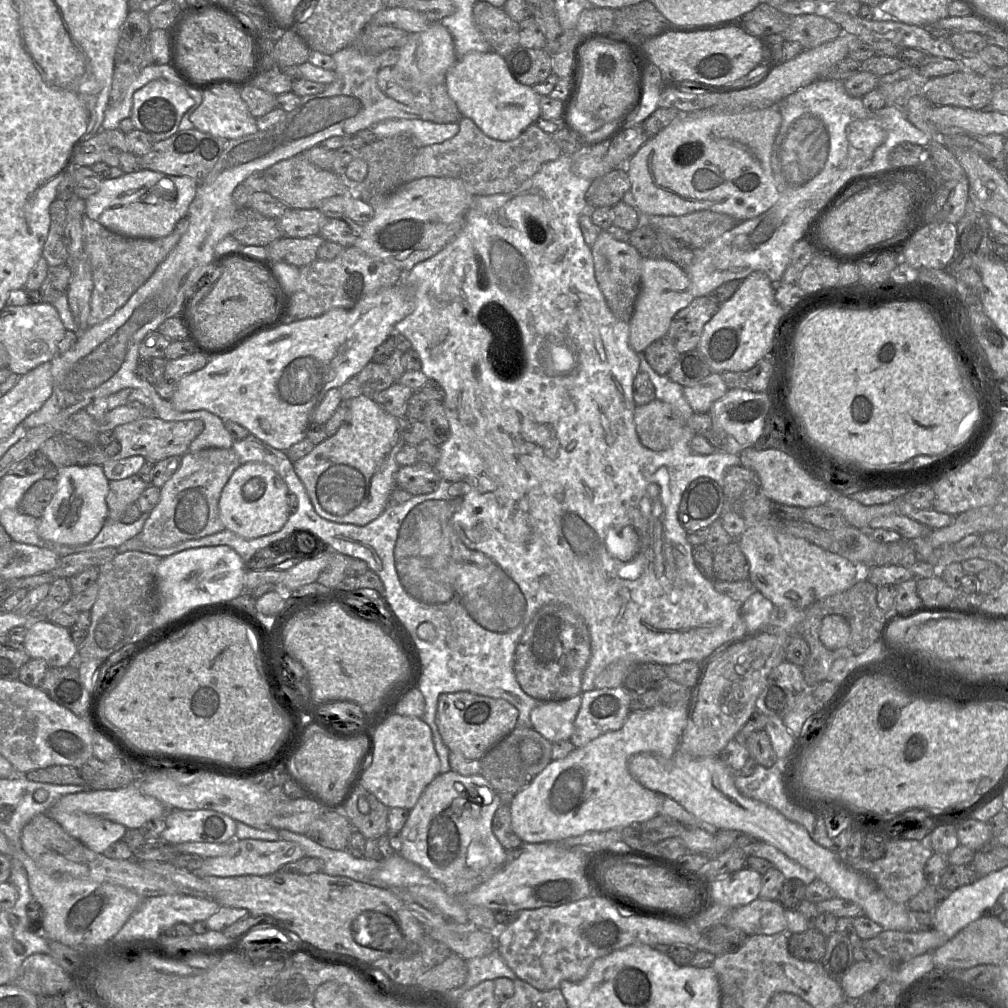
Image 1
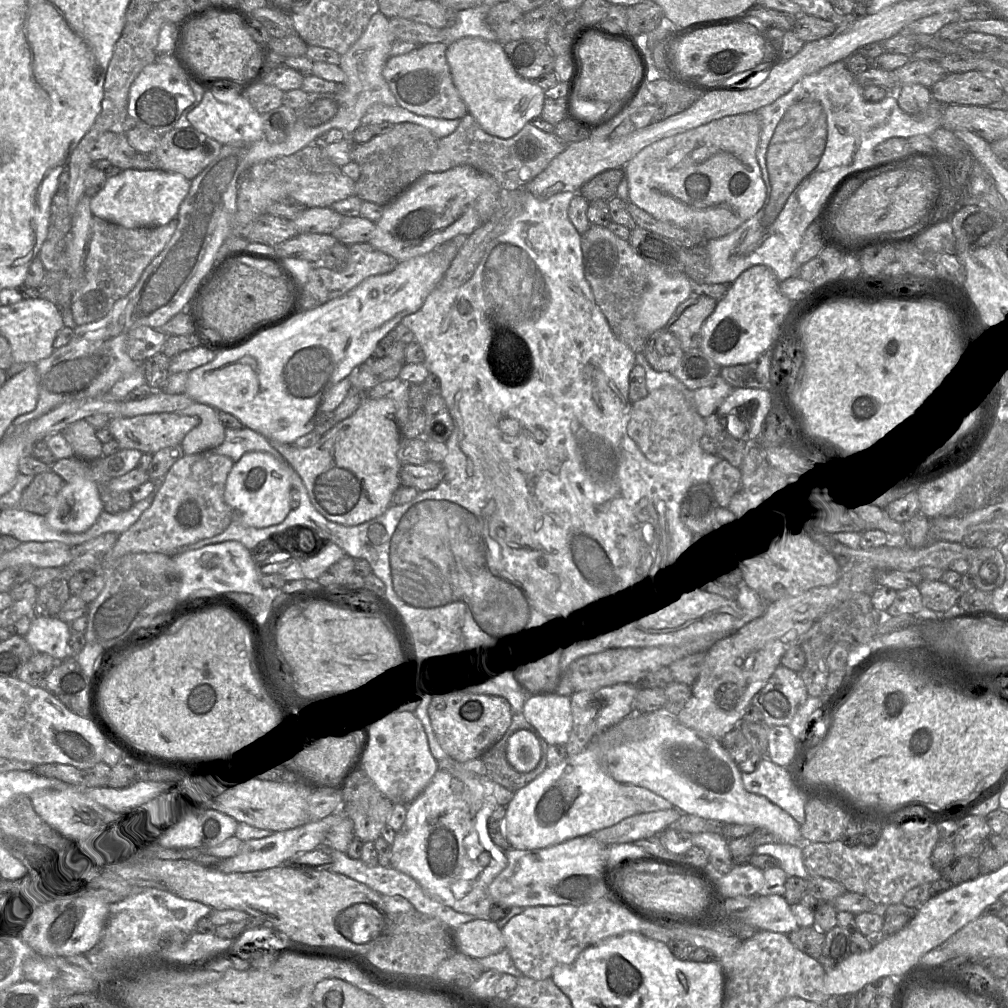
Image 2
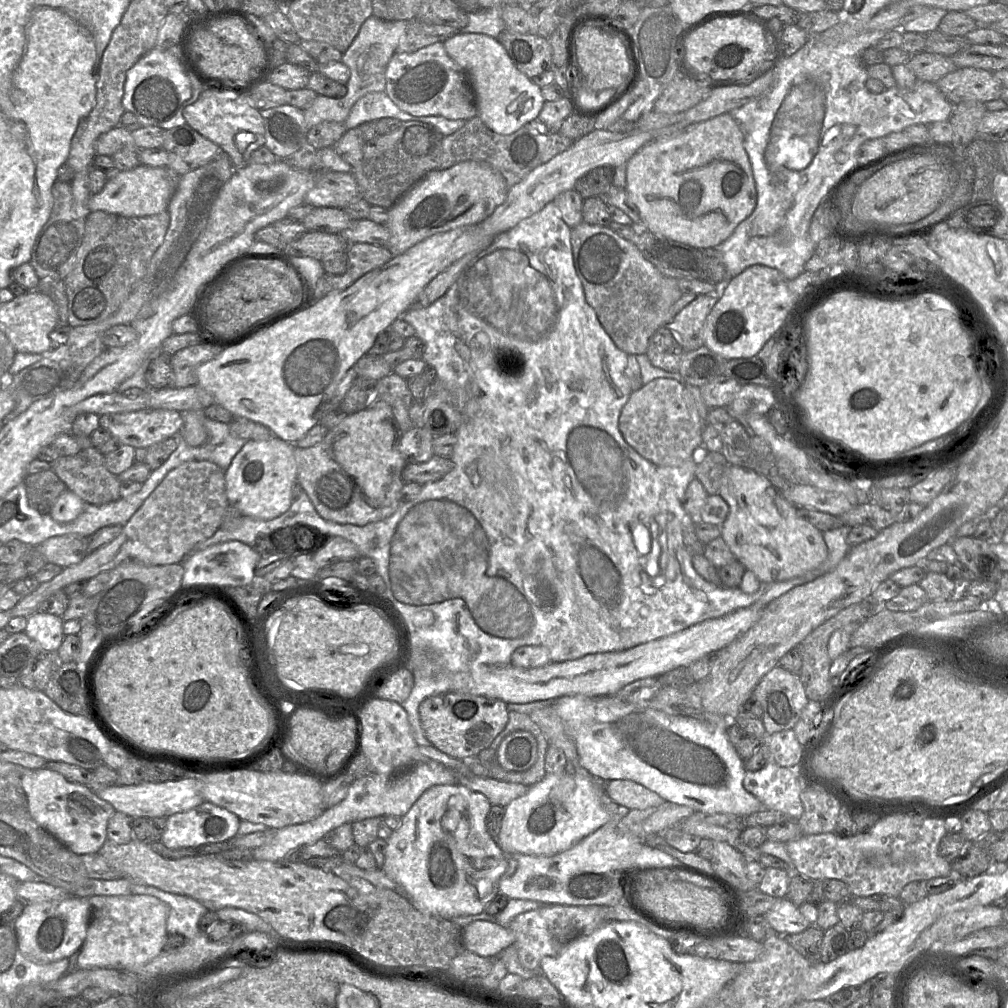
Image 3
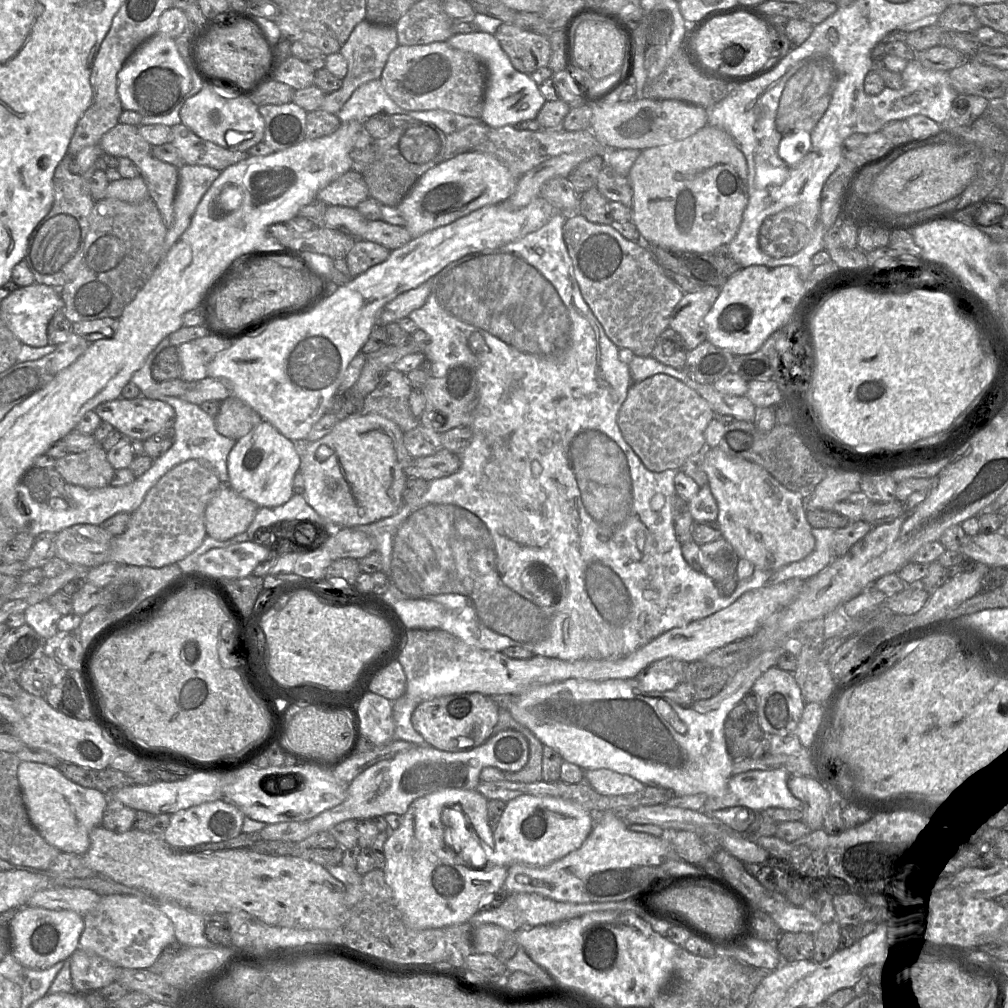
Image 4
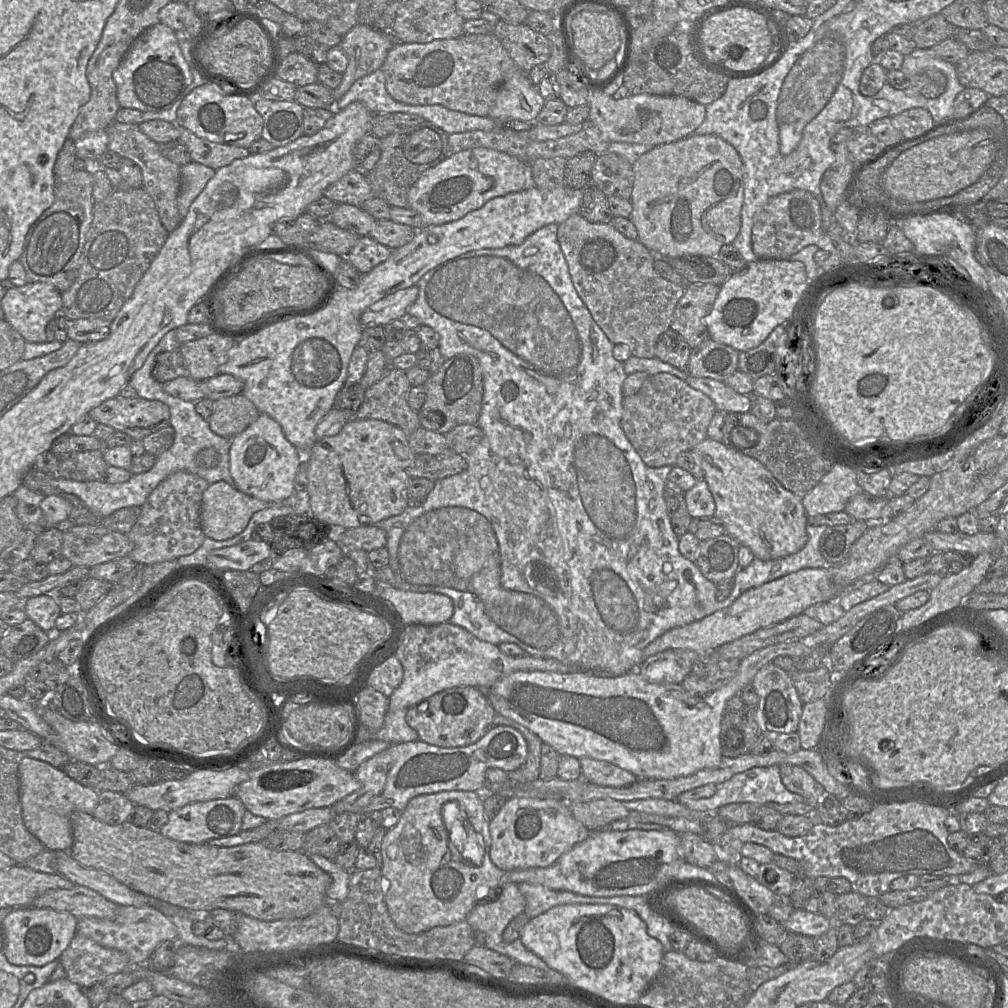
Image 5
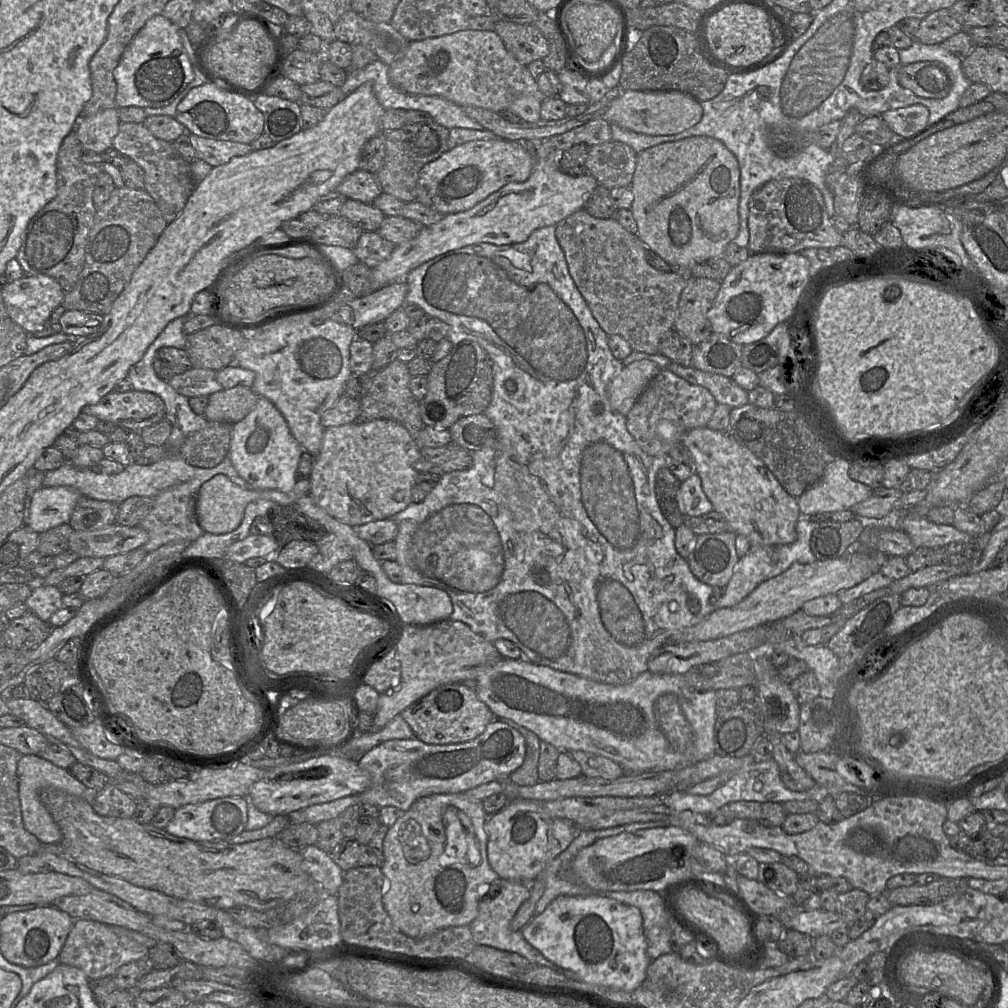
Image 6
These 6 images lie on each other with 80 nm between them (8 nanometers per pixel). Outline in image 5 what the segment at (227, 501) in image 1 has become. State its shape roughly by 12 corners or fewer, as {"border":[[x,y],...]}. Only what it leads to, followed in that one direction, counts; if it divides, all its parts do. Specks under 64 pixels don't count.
{"border":[[261,414],[231,439],[235,487],[259,500],[289,498],[297,448]]}

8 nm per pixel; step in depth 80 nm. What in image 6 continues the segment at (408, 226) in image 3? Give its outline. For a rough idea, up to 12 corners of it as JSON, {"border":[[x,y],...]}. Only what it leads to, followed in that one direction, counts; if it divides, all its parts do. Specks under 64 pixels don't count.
{"border":[[469,141],[421,168],[416,200],[466,211],[534,159],[518,141]]}

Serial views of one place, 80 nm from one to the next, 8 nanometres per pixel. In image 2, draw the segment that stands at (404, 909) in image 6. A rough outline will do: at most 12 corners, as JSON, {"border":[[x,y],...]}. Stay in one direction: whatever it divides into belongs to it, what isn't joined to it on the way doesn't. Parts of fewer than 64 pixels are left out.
{"border":[[438,769],[407,805],[390,866],[489,919],[507,866],[499,806]]}

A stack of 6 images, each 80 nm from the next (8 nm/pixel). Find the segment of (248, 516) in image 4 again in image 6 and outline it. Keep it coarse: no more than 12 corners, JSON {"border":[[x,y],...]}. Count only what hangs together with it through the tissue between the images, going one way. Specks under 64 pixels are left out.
{"border":[[218,474],[202,484],[196,501],[204,532],[236,530],[246,506],[269,500],[294,506],[309,494],[309,479],[292,491],[241,488]]}

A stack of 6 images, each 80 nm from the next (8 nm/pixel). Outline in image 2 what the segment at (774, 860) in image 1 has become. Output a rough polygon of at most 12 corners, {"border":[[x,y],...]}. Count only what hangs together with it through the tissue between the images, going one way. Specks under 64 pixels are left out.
{"border":[[781,842],[756,847],[776,858],[788,877],[809,878],[801,845]]}

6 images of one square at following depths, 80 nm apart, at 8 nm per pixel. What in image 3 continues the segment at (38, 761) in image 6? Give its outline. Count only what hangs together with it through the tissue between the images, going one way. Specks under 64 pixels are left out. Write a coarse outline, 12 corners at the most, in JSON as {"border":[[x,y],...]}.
{"border":[[42,767],[20,775],[32,819],[98,853],[113,806]]}

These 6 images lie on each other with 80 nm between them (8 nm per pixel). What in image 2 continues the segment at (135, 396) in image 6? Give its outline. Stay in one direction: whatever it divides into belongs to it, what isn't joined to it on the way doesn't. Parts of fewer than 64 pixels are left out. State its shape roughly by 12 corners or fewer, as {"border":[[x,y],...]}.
{"border":[[179,413],[111,417],[121,449],[154,454],[181,445],[199,418]]}

